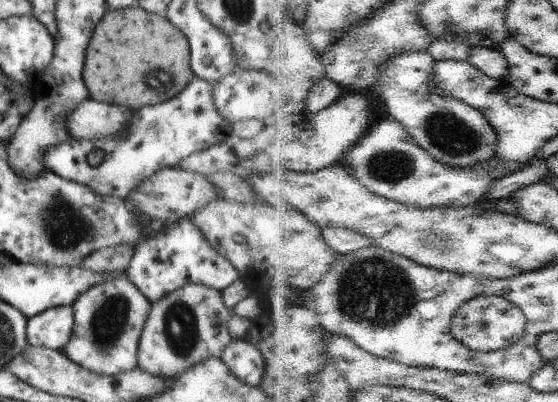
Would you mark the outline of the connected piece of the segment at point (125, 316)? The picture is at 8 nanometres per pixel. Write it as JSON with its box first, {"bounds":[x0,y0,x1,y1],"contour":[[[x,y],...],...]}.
{"bounds":[60,276,151,376],"contour":[[[125,276],[88,288],[84,294],[80,294],[76,298],[76,302],[71,306],[74,310],[74,330],[70,336],[70,342],[60,352],[66,354],[74,364],[78,364],[90,372],[96,372],[96,374],[114,376],[120,372],[134,371],[138,367],[137,351],[150,306],[151,303],[146,299],[146,296]]]}

